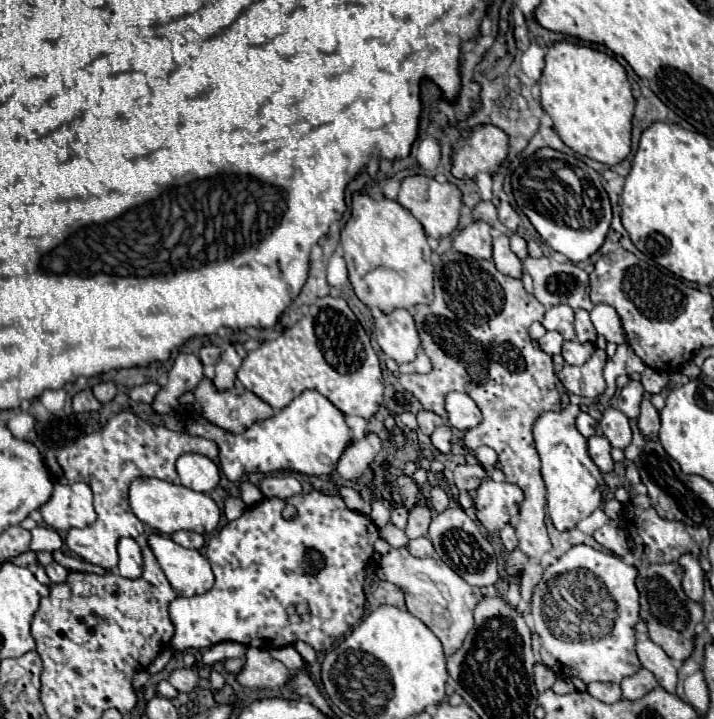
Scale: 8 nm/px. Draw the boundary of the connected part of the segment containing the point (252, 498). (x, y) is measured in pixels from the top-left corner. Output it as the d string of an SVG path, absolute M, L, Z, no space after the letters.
M247 482L247 484L243 484L243 486L241 486L241 498L243 498L243 502L245 502L247 506L251 506L251 504L255 504L255 502L263 500L261 490L259 490L257 486L253 486L251 482Z

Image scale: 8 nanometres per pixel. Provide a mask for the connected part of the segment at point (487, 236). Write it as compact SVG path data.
M483 220L471 222L453 236L453 246L473 258L491 258L491 226Z

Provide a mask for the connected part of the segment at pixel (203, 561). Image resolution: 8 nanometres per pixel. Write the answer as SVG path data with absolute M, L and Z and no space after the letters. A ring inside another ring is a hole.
M151 534L149 548L177 596L205 594L209 588L213 588L215 578L207 558L201 556L201 552L187 550L165 534Z

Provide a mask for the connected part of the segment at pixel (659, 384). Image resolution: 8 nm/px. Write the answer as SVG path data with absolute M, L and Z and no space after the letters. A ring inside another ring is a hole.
M647 368L647 370L641 374L641 384L643 384L643 388L645 388L649 394L659 394L659 392L665 388L667 378L665 378L661 372L657 372L657 370L653 370L653 368Z

